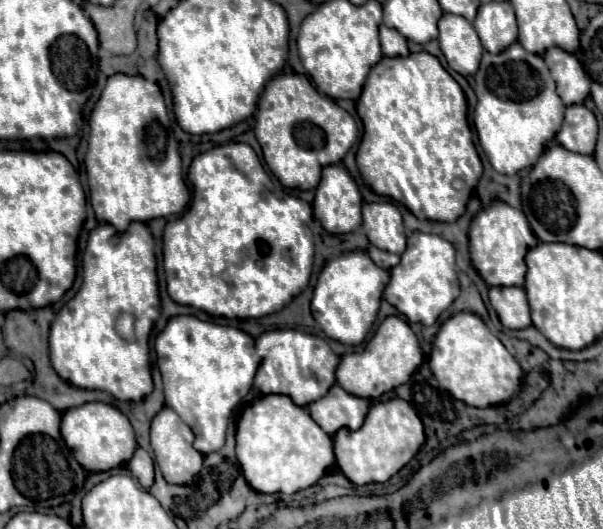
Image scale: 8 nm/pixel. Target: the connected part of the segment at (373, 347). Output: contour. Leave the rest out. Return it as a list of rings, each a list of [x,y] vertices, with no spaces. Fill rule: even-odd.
[[[387,316],[373,334],[373,338],[367,342],[365,350],[341,356],[341,364],[337,368],[337,384],[349,394],[361,398],[379,398],[383,392],[405,384],[421,362],[423,352],[409,324],[399,316]]]

